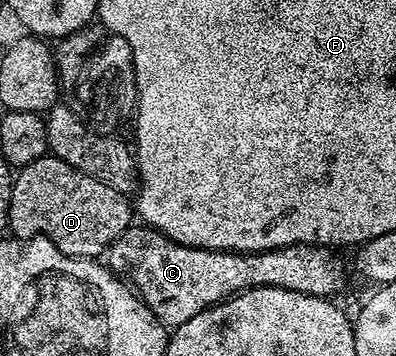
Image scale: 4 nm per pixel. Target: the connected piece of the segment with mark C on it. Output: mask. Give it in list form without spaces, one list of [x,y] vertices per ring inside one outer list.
[[[131,224],[109,245],[103,261],[118,278],[132,287],[159,321],[166,327],[176,328],[187,324],[191,316],[199,316],[199,312],[208,306],[260,286],[332,299],[337,296],[333,294],[345,286],[345,266],[333,254],[336,253],[330,247],[311,244],[291,244],[254,254],[204,250],[179,244],[151,226]]]

